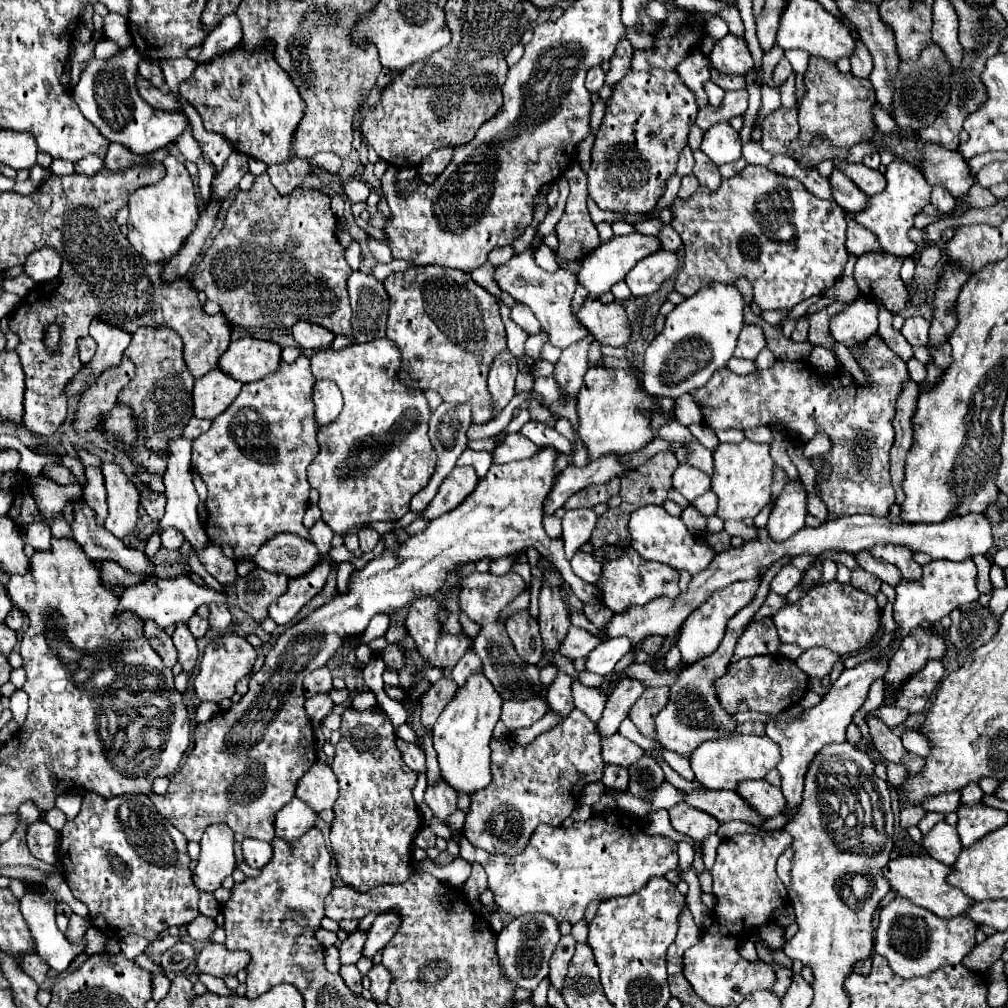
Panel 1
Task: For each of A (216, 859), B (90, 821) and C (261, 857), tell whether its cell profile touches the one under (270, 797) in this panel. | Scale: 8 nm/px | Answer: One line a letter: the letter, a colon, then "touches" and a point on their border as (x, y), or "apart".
A: touches (216, 823)
B: touches (167, 819)
C: touches (257, 839)

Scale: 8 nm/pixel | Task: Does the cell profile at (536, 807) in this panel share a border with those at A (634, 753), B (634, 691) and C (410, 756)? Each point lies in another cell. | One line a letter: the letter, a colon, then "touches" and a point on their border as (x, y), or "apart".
A: touches (600, 753)
B: touches (596, 731)
C: apart

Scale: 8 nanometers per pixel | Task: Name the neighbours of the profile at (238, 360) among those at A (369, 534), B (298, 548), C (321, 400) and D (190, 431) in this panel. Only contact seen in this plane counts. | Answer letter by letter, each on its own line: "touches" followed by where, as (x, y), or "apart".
A: apart
B: apart
C: apart
D: apart

